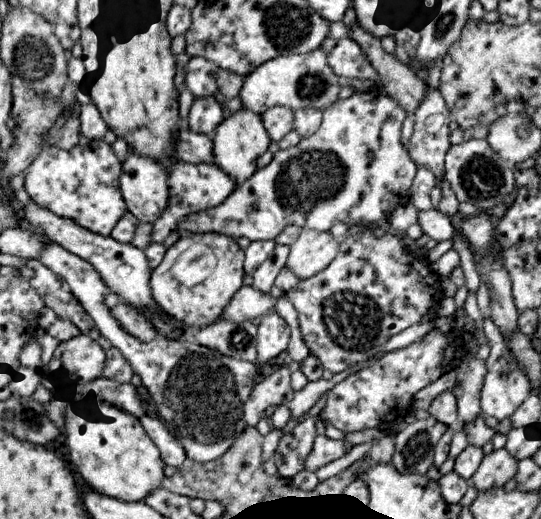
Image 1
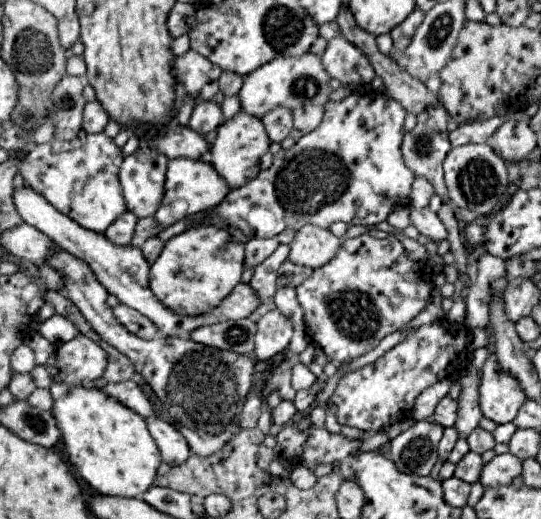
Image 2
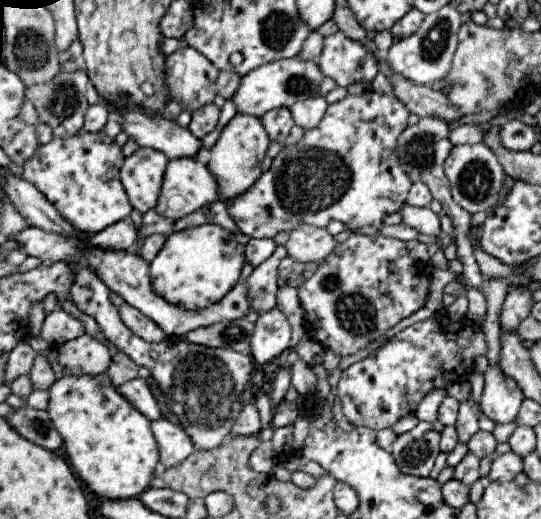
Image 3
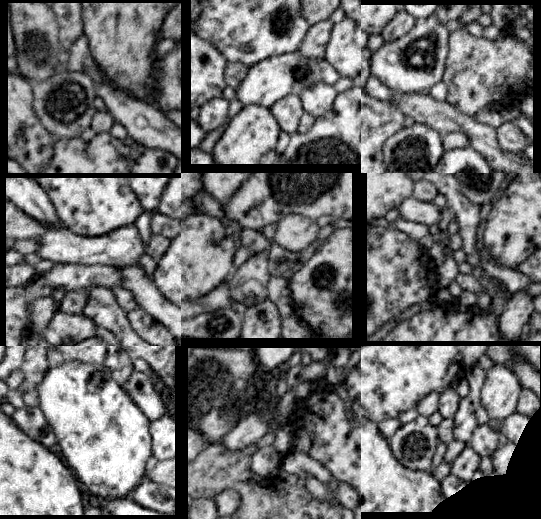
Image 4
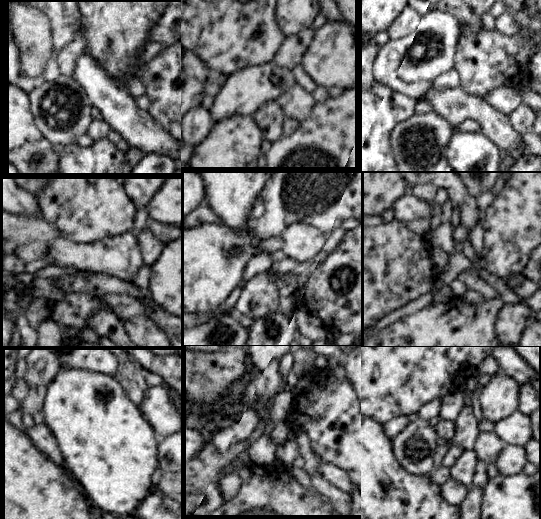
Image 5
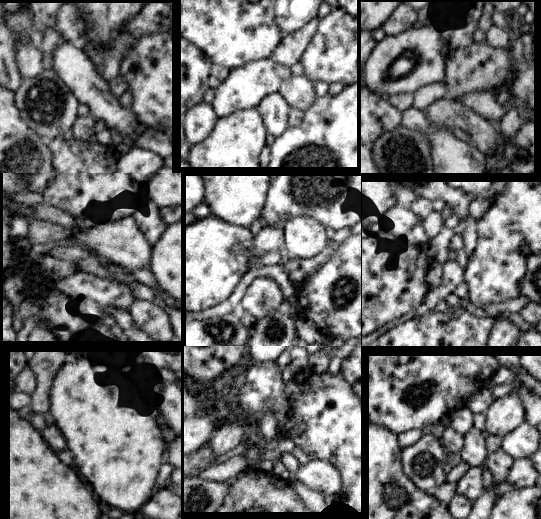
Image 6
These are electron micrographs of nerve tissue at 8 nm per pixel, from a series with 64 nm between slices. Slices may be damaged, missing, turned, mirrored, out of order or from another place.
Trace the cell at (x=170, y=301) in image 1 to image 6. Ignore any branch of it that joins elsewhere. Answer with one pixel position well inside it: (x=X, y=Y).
(x=197, y=268)

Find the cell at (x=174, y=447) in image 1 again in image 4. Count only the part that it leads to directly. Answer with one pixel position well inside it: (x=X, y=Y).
(x=168, y=439)

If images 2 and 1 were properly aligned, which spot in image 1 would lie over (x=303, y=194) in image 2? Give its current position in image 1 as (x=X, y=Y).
(x=302, y=193)

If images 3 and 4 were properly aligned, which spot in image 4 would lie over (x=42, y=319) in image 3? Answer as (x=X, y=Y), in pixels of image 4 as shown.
(x=47, y=323)

